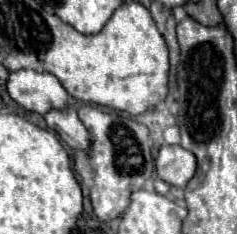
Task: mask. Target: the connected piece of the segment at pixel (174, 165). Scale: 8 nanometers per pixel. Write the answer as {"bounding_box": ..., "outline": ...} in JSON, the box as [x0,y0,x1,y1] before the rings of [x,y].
{"bounding_box":[156,146,196,188],"outline":[[[162,146],[156,158],[156,172],[170,186],[184,188],[196,172],[196,158],[182,146]]]}

